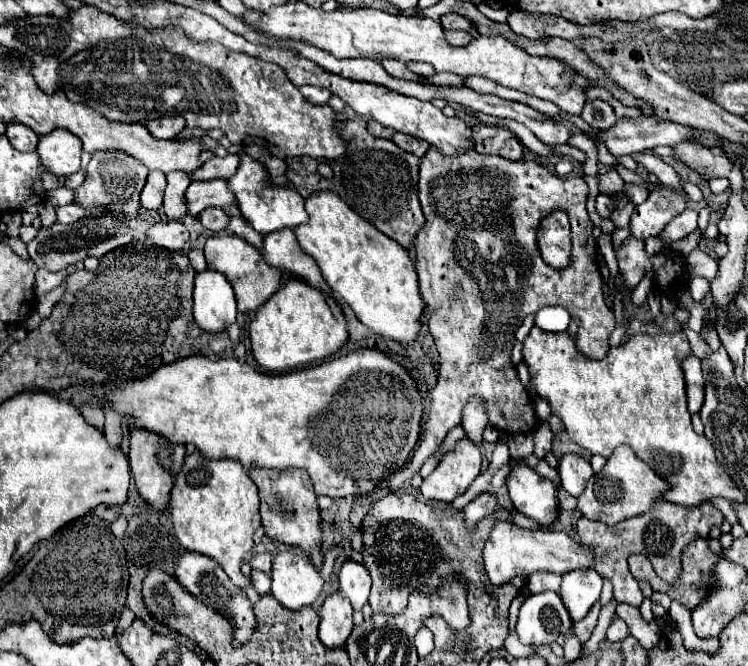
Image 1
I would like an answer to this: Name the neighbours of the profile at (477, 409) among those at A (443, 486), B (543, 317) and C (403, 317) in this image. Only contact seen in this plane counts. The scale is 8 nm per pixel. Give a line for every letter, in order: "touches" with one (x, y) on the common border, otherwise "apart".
A: touches (472, 441)
B: apart
C: apart

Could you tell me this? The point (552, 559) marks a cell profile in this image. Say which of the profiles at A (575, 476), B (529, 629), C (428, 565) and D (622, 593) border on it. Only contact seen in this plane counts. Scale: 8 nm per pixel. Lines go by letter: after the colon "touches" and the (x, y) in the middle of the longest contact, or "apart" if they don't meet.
A: apart
B: apart
C: touches (483, 557)
D: touches (591, 549)

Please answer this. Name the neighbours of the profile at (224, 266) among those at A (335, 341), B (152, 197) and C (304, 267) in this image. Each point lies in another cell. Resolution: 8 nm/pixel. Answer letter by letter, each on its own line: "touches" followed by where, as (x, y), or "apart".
A: touches (271, 296)
B: apart
C: touches (270, 264)

